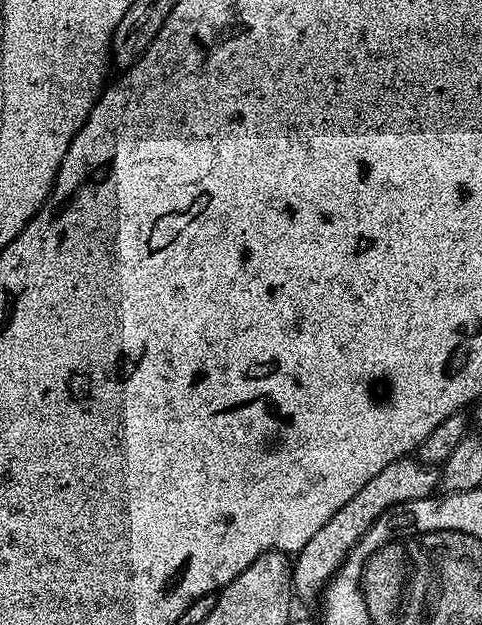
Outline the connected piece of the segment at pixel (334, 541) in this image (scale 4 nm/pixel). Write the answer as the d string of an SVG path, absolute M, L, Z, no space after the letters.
M406 458L391 462L391 466L384 468L380 474L375 474L339 514L327 522L327 526L312 536L311 542L303 546L296 553L293 569L293 591L296 599L313 600L322 595L329 579L339 571L341 563L351 554L351 550L367 534L367 530L374 524L384 512L389 512L399 504L406 504L412 500L422 500L434 495L439 488L439 472L436 467L423 464L416 458Z

